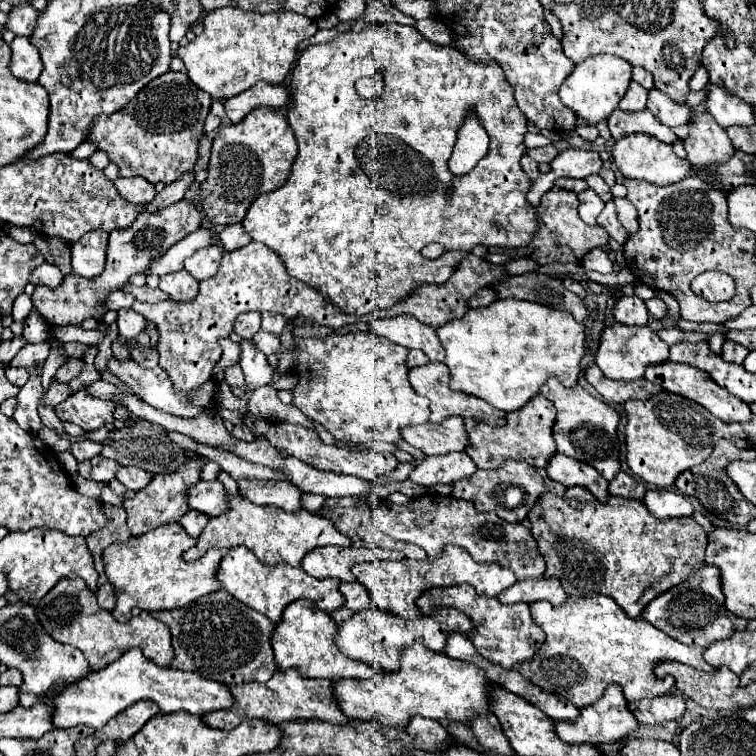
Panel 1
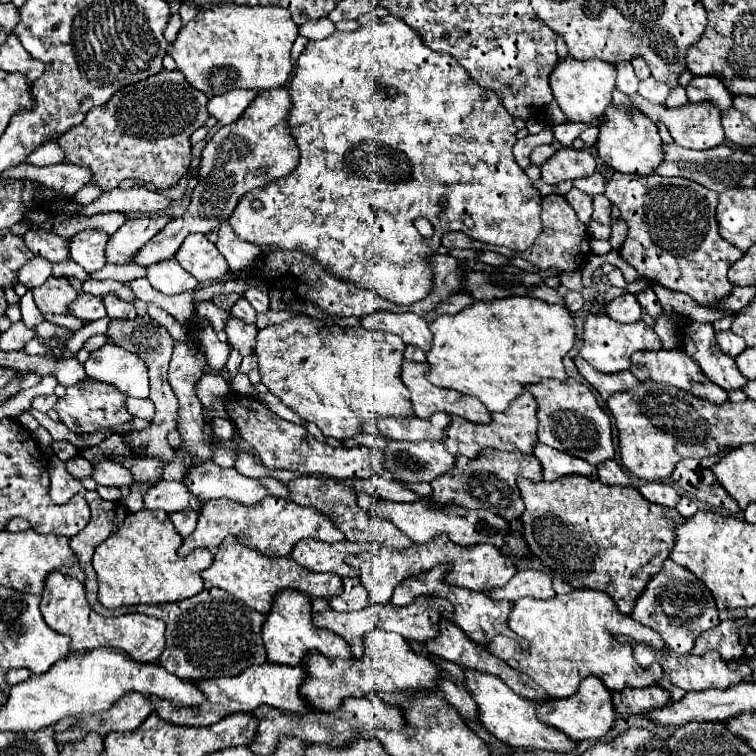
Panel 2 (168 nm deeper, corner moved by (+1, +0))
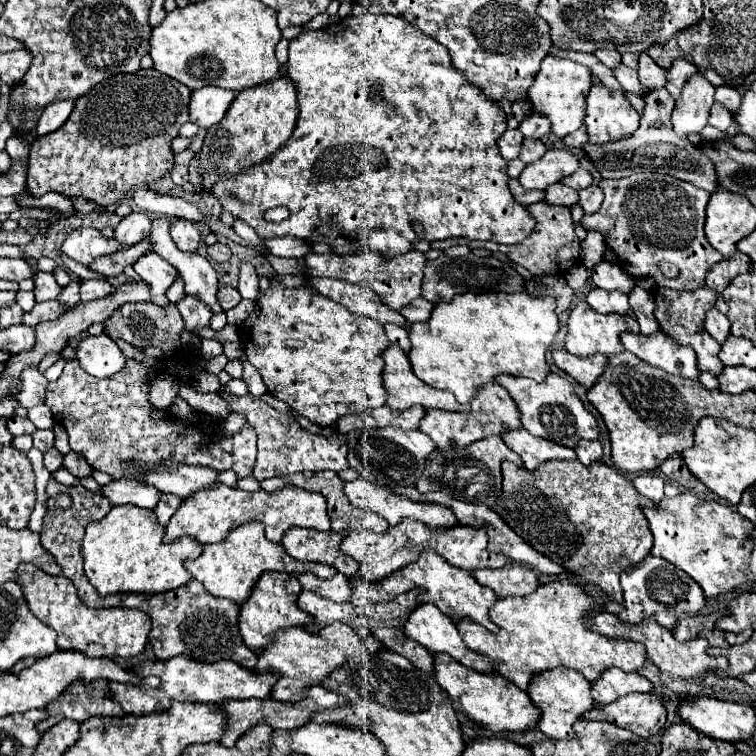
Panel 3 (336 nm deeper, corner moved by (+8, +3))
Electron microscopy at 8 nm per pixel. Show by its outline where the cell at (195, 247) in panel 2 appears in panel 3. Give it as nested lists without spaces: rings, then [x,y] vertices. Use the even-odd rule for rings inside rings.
[[[175,219],[171,223],[171,237],[177,243],[177,247],[181,247],[185,251],[197,251],[199,241],[201,241],[201,233],[199,233],[197,225],[189,223],[185,219]]]

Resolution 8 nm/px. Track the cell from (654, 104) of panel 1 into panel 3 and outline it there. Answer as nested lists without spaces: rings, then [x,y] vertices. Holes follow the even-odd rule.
[[[619,65],[617,69],[613,69],[613,77],[619,81],[619,85],[625,91],[633,91],[633,93],[641,95],[641,85],[637,85],[637,71],[633,71],[625,65]]]

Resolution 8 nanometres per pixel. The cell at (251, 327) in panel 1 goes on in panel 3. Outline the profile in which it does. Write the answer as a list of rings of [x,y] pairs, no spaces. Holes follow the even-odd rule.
[[[219,287],[217,301],[219,301],[223,311],[229,311],[231,307],[235,307],[241,301],[241,295],[239,295],[239,291],[235,287]]]

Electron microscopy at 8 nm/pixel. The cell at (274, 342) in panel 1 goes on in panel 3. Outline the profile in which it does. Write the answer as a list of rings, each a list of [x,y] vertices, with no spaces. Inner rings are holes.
[[[271,279],[271,287],[259,291],[255,309],[237,325],[237,333],[247,361],[261,373],[267,391],[311,423],[327,427],[343,415],[385,405],[381,351],[389,339],[383,325],[345,311],[309,287],[285,287]]]

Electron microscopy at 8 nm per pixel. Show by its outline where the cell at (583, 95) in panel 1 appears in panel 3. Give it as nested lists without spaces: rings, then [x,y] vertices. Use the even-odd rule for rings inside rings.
[[[547,55],[541,63],[541,69],[537,71],[533,85],[529,87],[527,95],[533,105],[533,109],[547,117],[551,121],[551,131],[557,137],[565,137],[571,131],[579,129],[583,125],[583,115],[585,115],[585,95],[589,93],[591,87],[591,71],[571,59],[561,59],[555,55]]]

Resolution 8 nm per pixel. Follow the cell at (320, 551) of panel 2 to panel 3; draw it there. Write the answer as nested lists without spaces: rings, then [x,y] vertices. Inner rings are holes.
[[[293,527],[283,539],[281,545],[287,549],[287,553],[293,559],[299,561],[317,561],[331,567],[337,567],[337,571],[345,575],[353,575],[357,571],[357,563],[353,557],[337,551],[343,541],[341,533],[333,531],[315,531],[305,527]]]

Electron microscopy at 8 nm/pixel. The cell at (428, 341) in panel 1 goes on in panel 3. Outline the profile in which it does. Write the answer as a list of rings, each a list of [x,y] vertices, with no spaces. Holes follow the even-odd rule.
[[[307,277],[305,283],[311,285],[315,291],[319,291],[321,295],[333,299],[335,303],[341,303],[349,311],[371,317],[381,325],[397,323],[401,327],[409,327],[409,323],[405,323],[405,319],[399,315],[399,311],[387,309],[385,303],[381,303],[381,299],[369,289],[349,285],[349,283],[337,281],[337,279],[319,279],[319,277],[313,277],[313,279]]]

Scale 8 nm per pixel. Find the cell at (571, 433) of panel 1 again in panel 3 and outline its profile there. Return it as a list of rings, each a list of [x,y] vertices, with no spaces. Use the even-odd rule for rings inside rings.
[[[549,373],[543,383],[535,383],[525,377],[513,377],[513,375],[497,375],[495,379],[501,387],[509,391],[513,397],[519,413],[521,413],[521,425],[537,435],[545,437],[553,443],[565,445],[565,447],[575,447],[579,439],[597,439],[599,429],[595,417],[585,409],[581,399],[573,393],[573,385],[561,377],[559,373]]]

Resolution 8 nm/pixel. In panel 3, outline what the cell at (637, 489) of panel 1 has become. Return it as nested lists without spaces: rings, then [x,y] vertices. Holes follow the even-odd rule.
[[[579,439],[575,445],[575,453],[577,459],[583,465],[589,465],[591,461],[601,461],[603,459],[603,449],[599,441],[587,441],[587,439]]]

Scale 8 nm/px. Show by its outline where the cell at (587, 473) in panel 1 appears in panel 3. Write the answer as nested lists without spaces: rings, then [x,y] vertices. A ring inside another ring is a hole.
[[[515,429],[515,431],[507,431],[505,435],[501,435],[501,439],[505,441],[505,445],[515,451],[527,469],[535,469],[537,465],[549,461],[549,459],[575,459],[575,451],[557,443],[551,443],[549,439],[541,439],[531,435],[527,429]]]

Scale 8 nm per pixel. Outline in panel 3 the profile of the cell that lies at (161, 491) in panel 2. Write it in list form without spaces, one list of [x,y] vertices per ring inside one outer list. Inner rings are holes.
[[[113,479],[111,483],[101,487],[101,493],[111,501],[111,505],[127,505],[133,503],[137,507],[153,509],[159,499],[159,491],[155,487],[137,483],[133,479]]]

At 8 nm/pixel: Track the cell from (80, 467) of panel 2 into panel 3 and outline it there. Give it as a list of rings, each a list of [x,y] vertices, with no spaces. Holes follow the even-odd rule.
[[[51,447],[49,451],[43,453],[43,465],[45,465],[49,471],[59,469],[59,467],[61,467],[61,459],[63,459],[63,455],[61,455],[55,447]]]

